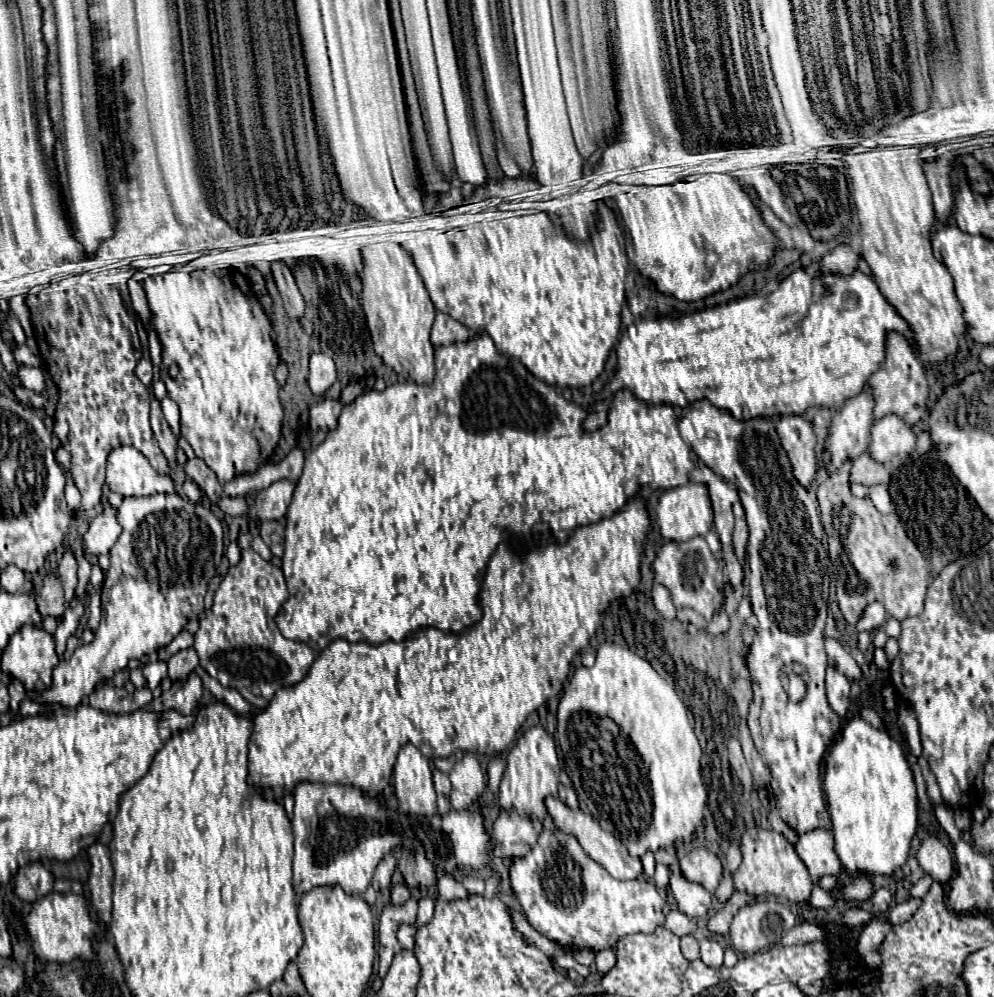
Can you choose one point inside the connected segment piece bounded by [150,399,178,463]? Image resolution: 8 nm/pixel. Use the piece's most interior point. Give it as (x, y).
(167, 441)

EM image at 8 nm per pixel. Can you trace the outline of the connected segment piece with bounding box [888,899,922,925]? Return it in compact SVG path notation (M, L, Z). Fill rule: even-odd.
M910 899L910 901L906 901L906 903L894 905L894 907L890 909L888 921L890 921L892 925L896 925L896 923L904 923L904 921L908 921L908 919L916 913L916 909L918 909L920 905L922 905L922 899Z

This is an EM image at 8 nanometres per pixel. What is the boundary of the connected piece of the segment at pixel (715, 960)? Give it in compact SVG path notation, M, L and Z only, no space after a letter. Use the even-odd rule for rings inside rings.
M704 939L700 943L700 957L706 967L720 967L724 959L724 949L714 939Z

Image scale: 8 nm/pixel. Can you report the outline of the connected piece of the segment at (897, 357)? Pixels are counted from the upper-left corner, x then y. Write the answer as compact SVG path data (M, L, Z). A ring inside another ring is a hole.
M888 333L886 341L886 361L884 365L872 373L864 385L864 389L874 395L874 419L882 419L884 415L900 415L910 427L918 423L926 413L926 399L928 399L928 381L924 377L924 367L914 355L910 343L898 335Z

